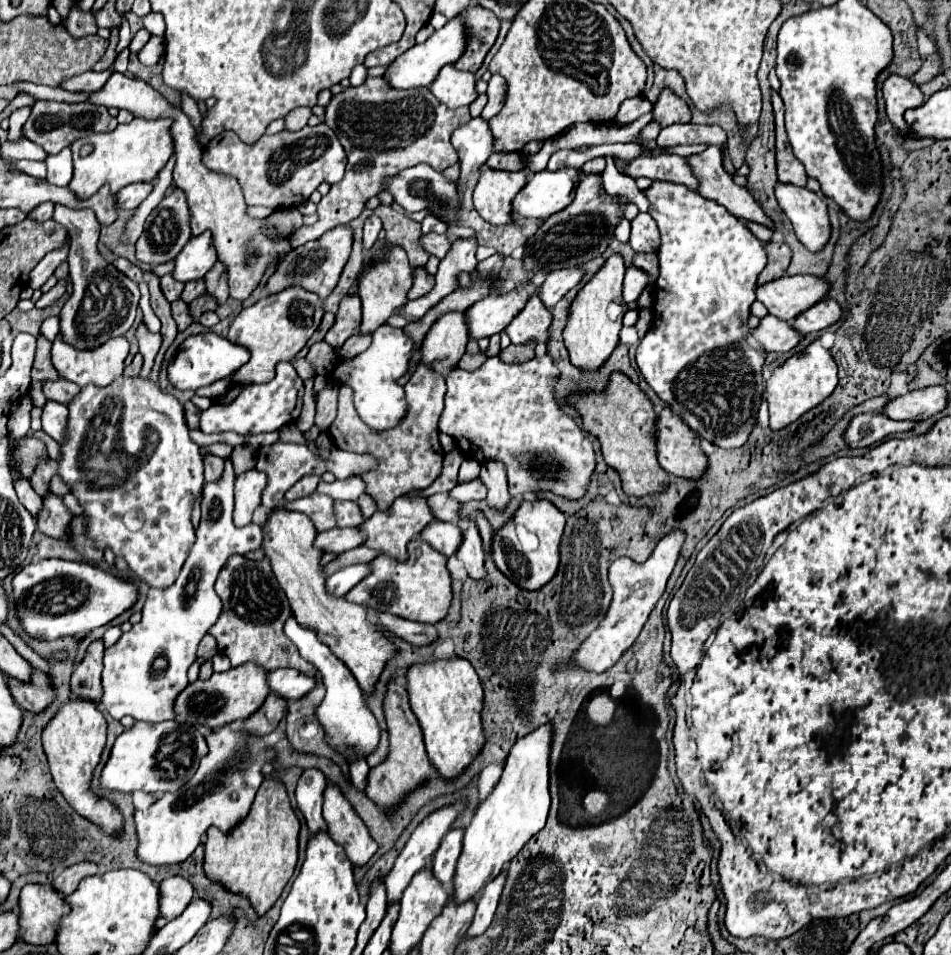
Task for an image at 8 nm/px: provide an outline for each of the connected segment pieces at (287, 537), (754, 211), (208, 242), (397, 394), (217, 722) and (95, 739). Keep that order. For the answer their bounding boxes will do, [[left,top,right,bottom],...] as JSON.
[[262,507,394,691],[686,145,772,227],[174,231,218,283],[330,323,414,431],[174,663,270,729],[42,699,122,831]]

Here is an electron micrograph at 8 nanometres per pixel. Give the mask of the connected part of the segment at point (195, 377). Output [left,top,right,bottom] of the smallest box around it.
[168,331,250,389]

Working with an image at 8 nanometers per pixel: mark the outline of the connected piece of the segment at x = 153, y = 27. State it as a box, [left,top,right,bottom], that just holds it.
[142,11,164,37]

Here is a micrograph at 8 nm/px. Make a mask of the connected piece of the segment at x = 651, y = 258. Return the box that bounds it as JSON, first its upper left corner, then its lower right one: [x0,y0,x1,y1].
[632,253,658,285]

